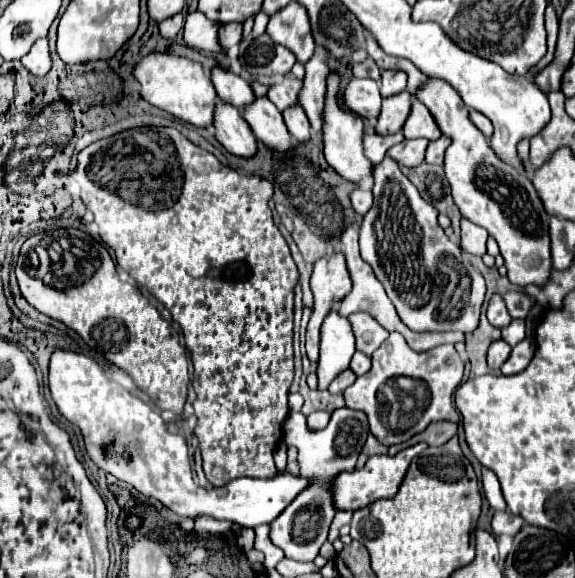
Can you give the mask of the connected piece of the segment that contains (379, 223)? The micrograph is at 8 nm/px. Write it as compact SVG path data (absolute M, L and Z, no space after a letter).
M386 157L382 163L374 167L374 205L364 215L360 225L360 253L362 259L374 269L378 281L384 285L400 319L412 331L470 333L478 327L480 307L486 293L484 277L472 265L468 265L470 291L464 297L460 313L454 319L438 317L446 277L440 275L436 263L440 255L460 257L460 249L456 249L452 241L444 235L436 217L438 211L420 197L418 189L400 171L398 163Z

